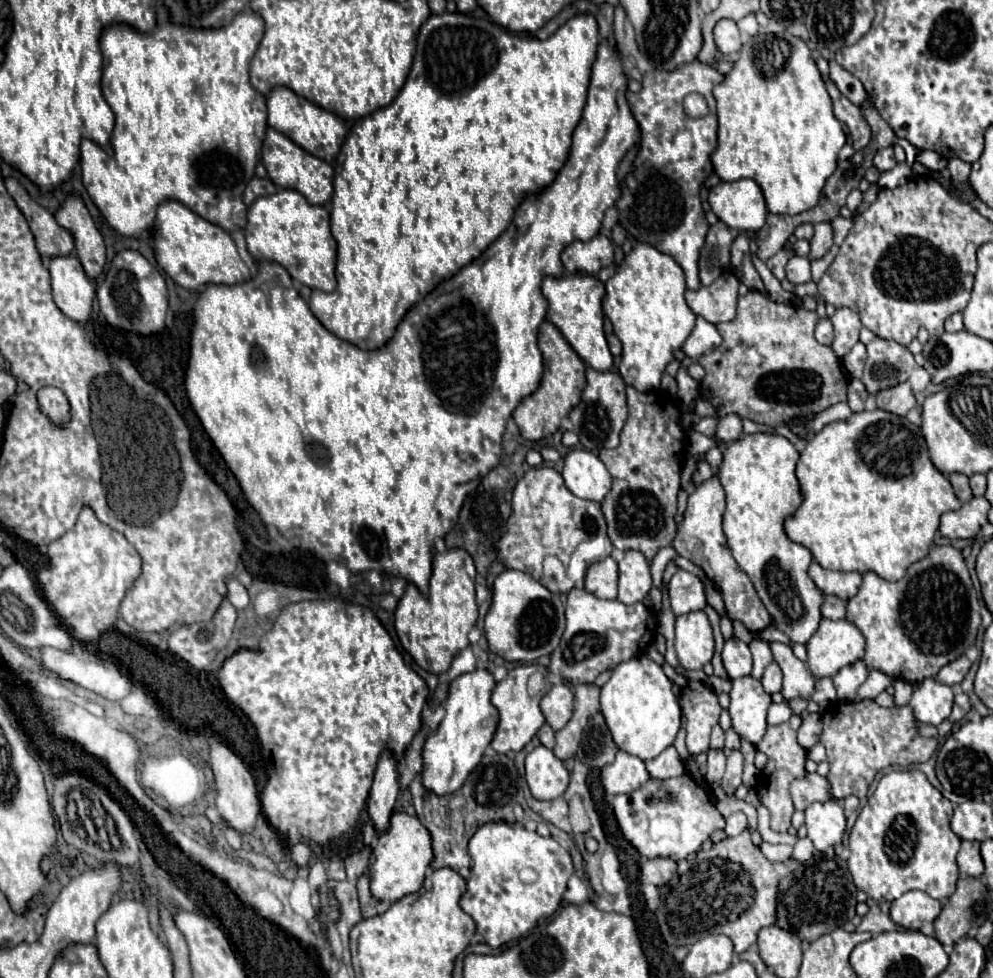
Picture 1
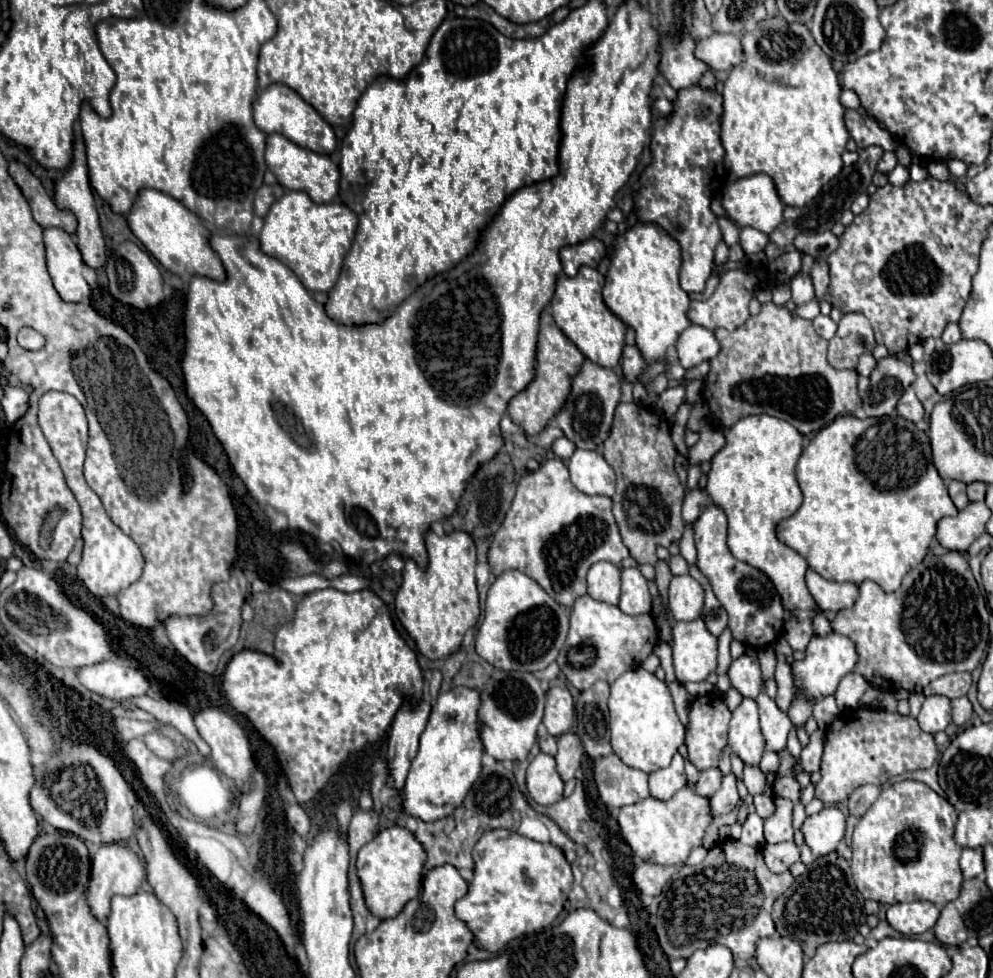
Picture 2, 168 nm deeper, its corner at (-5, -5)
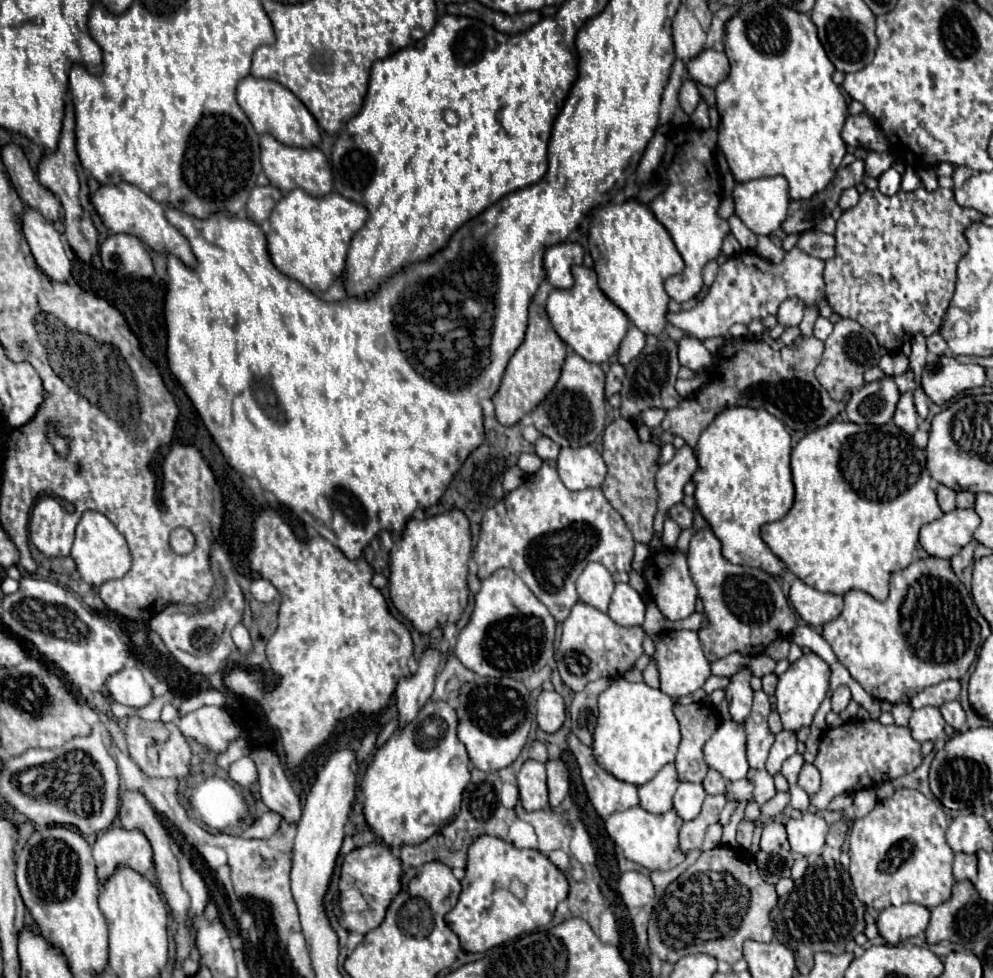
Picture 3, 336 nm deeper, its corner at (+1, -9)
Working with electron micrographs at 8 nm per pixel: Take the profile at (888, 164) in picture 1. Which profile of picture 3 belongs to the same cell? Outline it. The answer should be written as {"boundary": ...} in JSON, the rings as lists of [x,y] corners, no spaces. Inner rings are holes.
{"boundary":[[[870,152],[864,164],[866,164],[866,172],[878,178],[882,172],[886,172],[894,164],[894,156],[890,152]]]}

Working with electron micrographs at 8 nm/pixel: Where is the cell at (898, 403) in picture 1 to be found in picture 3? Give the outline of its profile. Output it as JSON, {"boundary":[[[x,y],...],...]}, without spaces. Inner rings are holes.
{"boundary":[[[902,394],[900,396],[900,402],[896,406],[896,412],[894,412],[894,422],[900,430],[908,432],[908,434],[914,434],[916,428],[918,428],[918,414],[916,414],[916,408],[914,408],[914,400],[910,394]]]}

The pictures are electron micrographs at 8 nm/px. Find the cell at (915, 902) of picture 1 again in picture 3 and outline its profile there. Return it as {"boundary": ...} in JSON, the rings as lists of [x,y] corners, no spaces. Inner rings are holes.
{"boundary":[[[920,904],[890,906],[880,912],[876,924],[880,936],[888,944],[902,944],[904,940],[926,930],[930,922],[930,910]]]}

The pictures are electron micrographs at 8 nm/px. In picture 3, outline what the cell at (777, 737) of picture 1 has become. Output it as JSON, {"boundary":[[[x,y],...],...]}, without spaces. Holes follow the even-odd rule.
{"boundary":[[[772,820],[762,828],[762,838],[760,838],[760,848],[764,852],[772,852],[776,848],[780,848],[786,842],[786,828],[782,822]]]}

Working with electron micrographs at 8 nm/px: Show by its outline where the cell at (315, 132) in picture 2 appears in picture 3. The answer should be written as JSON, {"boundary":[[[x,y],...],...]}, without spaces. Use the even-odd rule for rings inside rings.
{"boundary":[[[248,74],[238,82],[236,98],[258,134],[272,134],[278,142],[284,142],[286,146],[310,148],[320,144],[320,128],[316,120],[312,118],[308,108],[280,82],[268,78],[254,78]]]}

